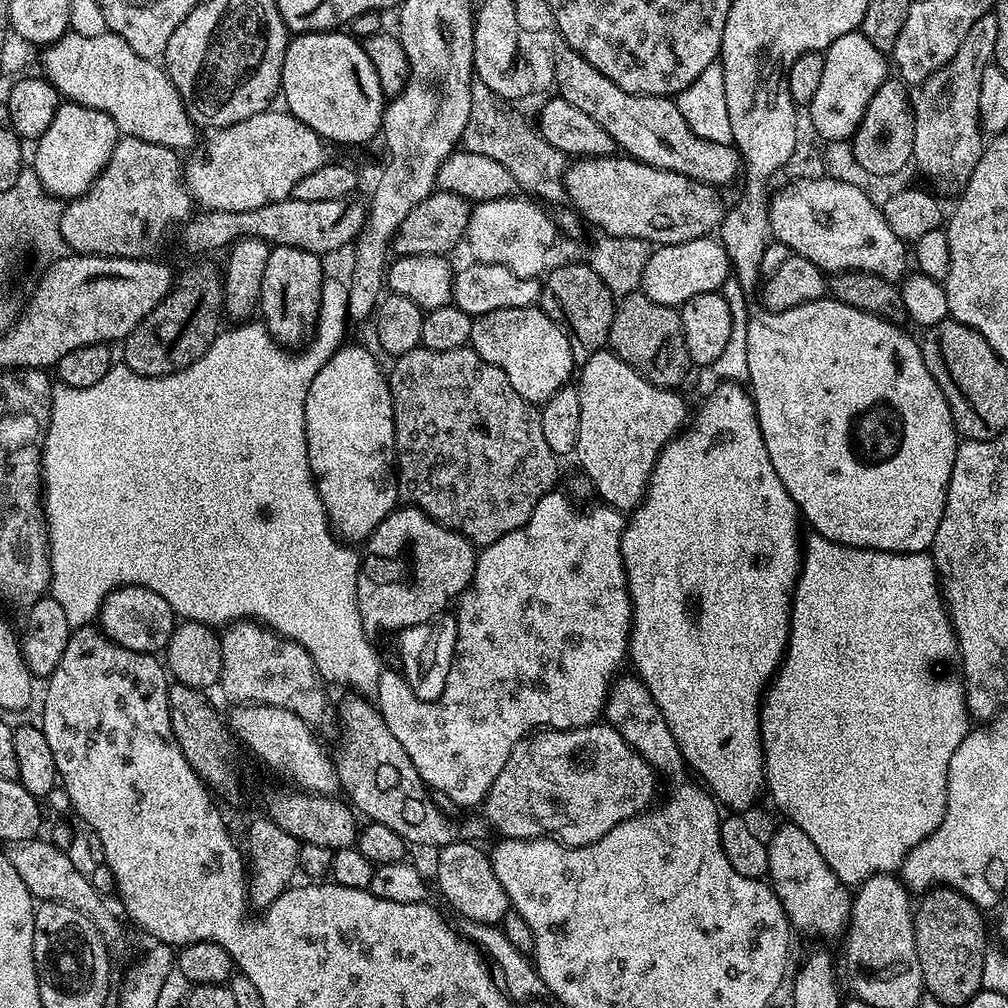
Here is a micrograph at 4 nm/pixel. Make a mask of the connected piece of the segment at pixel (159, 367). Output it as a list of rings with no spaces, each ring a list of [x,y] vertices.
[[[188,268],[184,273],[175,277],[172,288],[160,304],[153,310],[134,331],[128,339],[123,341],[124,356],[122,363],[143,376],[169,376],[194,362],[212,345],[221,327],[219,316],[222,316],[224,306],[224,285],[219,271],[212,268]]]

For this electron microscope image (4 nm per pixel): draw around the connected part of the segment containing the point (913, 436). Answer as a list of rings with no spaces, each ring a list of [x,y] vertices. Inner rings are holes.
[[[835,298],[811,300],[790,310],[763,315],[752,314],[748,322],[747,383],[750,385],[751,398],[756,403],[756,417],[762,430],[766,454],[770,454],[770,462],[774,462],[774,470],[796,503],[796,511],[800,513],[803,523],[807,527],[809,524],[815,535],[825,536],[827,540],[845,544],[848,548],[873,548],[879,552],[928,552],[942,522],[950,474],[954,470],[958,433],[944,392],[926,366],[918,340],[910,333],[903,332],[905,329],[901,325],[891,324],[889,320]]]

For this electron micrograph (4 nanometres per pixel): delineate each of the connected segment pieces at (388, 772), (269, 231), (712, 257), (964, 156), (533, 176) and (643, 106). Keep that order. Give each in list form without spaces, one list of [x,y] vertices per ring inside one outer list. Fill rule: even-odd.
[[[364,698],[352,699],[356,700],[344,700],[340,704],[340,724],[344,727],[344,736],[348,740],[342,741],[337,746],[336,752],[334,750],[334,763],[343,795],[347,797],[351,807],[361,817],[368,816],[364,818],[373,824],[390,826],[390,830],[398,833],[409,845],[417,844],[420,848],[432,848],[431,850],[439,850],[447,844],[455,844],[457,841],[480,842],[484,835],[489,835],[490,829],[487,823],[480,818],[477,820],[461,819],[459,821],[461,824],[456,828],[457,821],[444,816],[442,810],[438,810],[438,806],[434,806],[428,785],[418,774],[418,770],[414,770],[414,762],[410,758],[410,754],[406,754],[406,750],[402,750],[402,742],[398,742],[398,738],[394,738],[394,734],[390,734],[390,726],[386,726],[379,707],[375,703],[367,704],[364,701],[367,699]]]
[[[330,198],[326,202],[302,202],[287,199],[258,206],[258,210],[241,212],[210,212],[200,210],[183,221],[184,248],[188,252],[212,252],[215,248],[227,249],[239,238],[257,236],[269,246],[297,248],[323,257],[324,252],[336,252],[359,237],[364,229],[366,208],[356,198]]]
[[[703,236],[681,244],[662,244],[649,251],[639,291],[659,304],[679,306],[694,298],[694,294],[720,292],[729,279],[730,265],[726,250],[719,239]]]
[[[995,11],[989,12],[970,26],[970,34],[962,40],[955,57],[946,66],[938,69],[924,80],[917,89],[912,105],[915,118],[915,148],[912,151],[913,163],[922,173],[944,182],[964,182],[971,176],[974,166],[981,160],[986,147],[983,128],[980,127],[979,87],[982,84],[982,70],[994,58],[995,43],[998,42],[998,18]]]
[[[475,76],[471,80],[470,104],[470,115],[459,143],[461,149],[502,162],[513,175],[517,187],[528,191],[525,193],[548,202],[563,201],[566,196],[564,175],[570,163],[565,153],[546,142],[533,121],[526,118],[520,121],[506,113],[505,101]]]
[[[563,42],[557,44],[553,55],[555,91],[566,102],[570,102],[570,106],[578,106],[578,110],[582,110],[582,114],[590,114],[590,118],[594,118],[594,122],[598,122],[598,126],[602,126],[602,130],[606,130],[606,134],[610,134],[610,138],[614,138],[617,149],[621,153],[655,168],[661,168],[667,172],[677,172],[686,178],[694,178],[698,182],[713,186],[730,183],[735,178],[736,171],[741,171],[742,161],[740,153],[736,151],[735,147],[732,144],[719,144],[698,138],[698,134],[694,134],[694,130],[690,130],[686,118],[682,118],[682,110],[678,110],[673,97],[636,96],[632,92],[622,90],[622,86],[610,82],[610,78],[606,78],[606,74],[602,74],[597,68],[590,66],[590,62],[586,62],[586,58],[582,58],[582,54],[578,54]]]

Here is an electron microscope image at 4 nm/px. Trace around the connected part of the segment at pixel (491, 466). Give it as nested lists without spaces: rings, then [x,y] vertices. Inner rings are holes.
[[[421,346],[395,357],[393,364],[396,365],[393,366],[392,372],[387,373],[387,378],[394,410],[396,490],[399,499],[405,505],[422,509],[434,522],[461,532],[474,546],[493,544],[498,542],[498,538],[522,527],[530,518],[530,514],[534,514],[534,506],[538,506],[540,499],[557,487],[558,457],[552,453],[550,446],[546,446],[546,437],[542,435],[539,407],[530,403],[526,398],[522,398],[522,394],[518,394],[518,390],[514,390],[514,386],[510,386],[510,378],[506,378],[506,374],[502,374],[502,370],[498,370],[498,366],[482,359],[471,346],[441,352]]]

